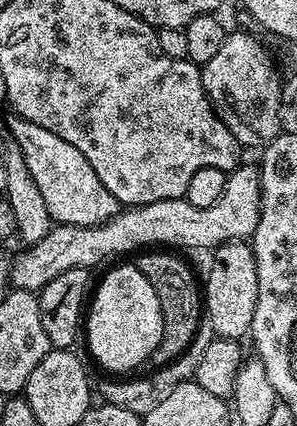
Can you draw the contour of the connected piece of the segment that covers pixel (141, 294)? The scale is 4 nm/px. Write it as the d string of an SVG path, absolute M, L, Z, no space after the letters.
M120 263L117 269L112 269L104 278L99 278L94 292L90 297L90 308L86 313L86 337L88 333L88 349L92 357L104 369L109 369L112 375L128 375L139 365L143 366L148 356L158 347L162 339L162 307L159 306L157 295L150 282L136 269L135 264Z

